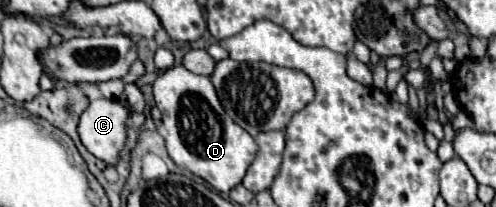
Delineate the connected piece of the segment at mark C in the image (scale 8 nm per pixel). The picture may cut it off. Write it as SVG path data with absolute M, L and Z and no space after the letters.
M95 100L81 114L79 136L83 146L107 164L119 160L119 150L125 144L125 118L129 110L119 100Z

